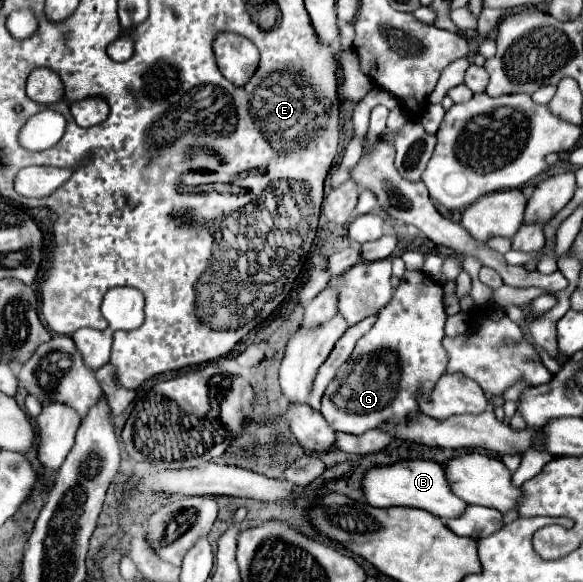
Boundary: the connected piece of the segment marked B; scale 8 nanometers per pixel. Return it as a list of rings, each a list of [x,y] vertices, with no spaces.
[[[405,460],[391,466],[371,468],[363,478],[363,492],[371,506],[377,508],[391,508],[391,506],[407,506],[407,508],[419,508],[427,510],[443,520],[457,518],[463,514],[463,508],[467,508],[467,502],[463,502],[459,496],[455,496],[449,488],[445,468],[437,462],[429,460]]]

